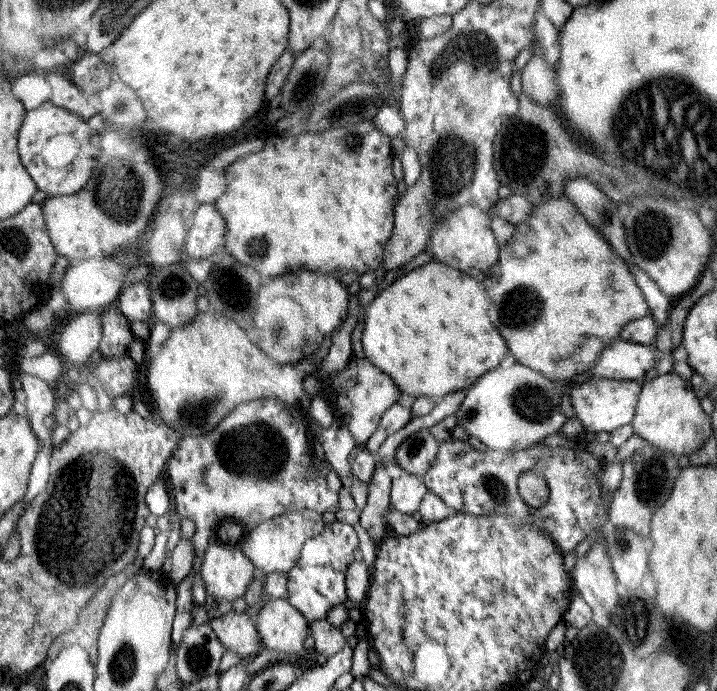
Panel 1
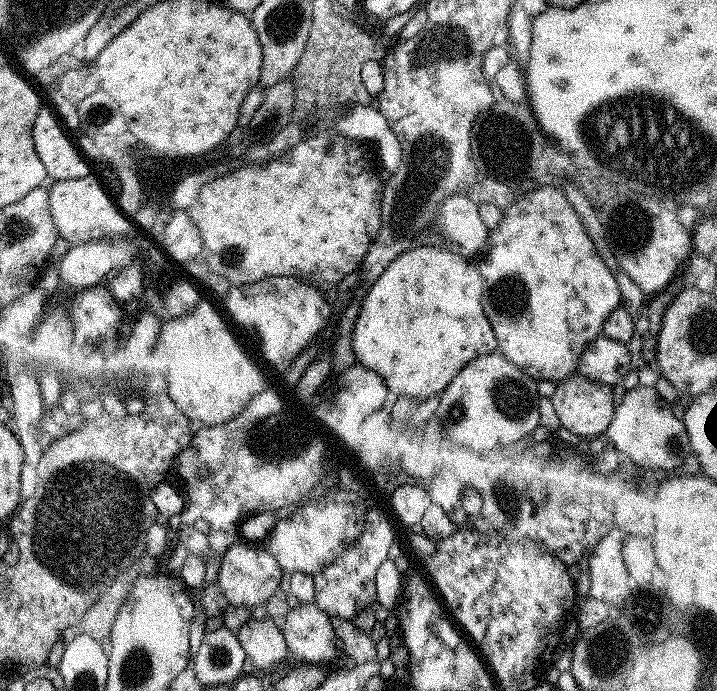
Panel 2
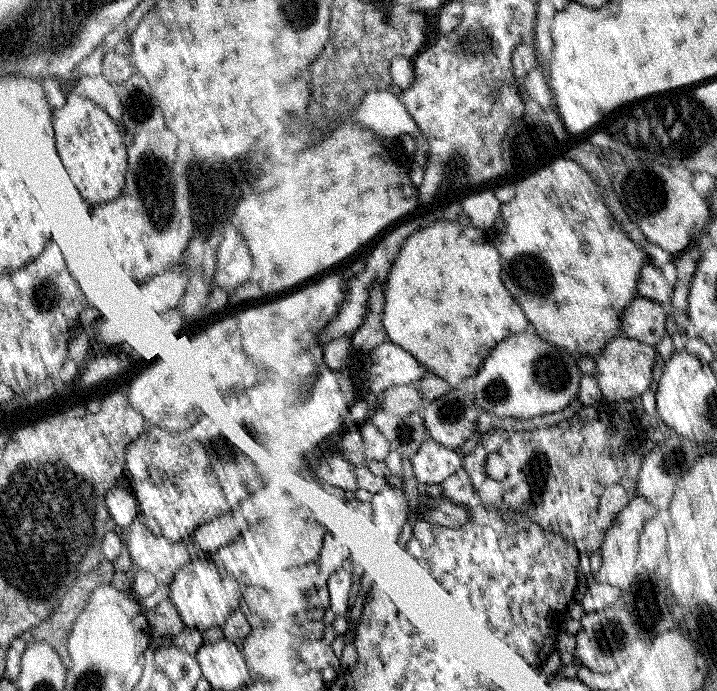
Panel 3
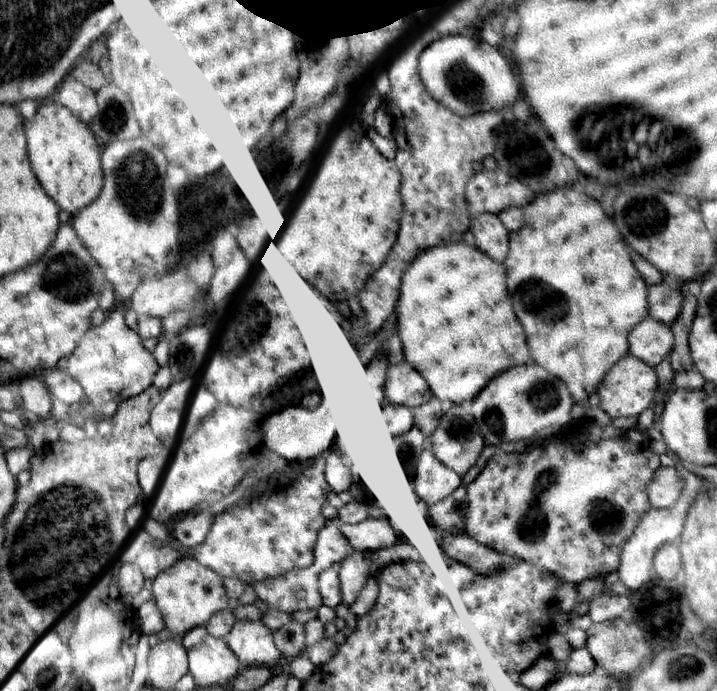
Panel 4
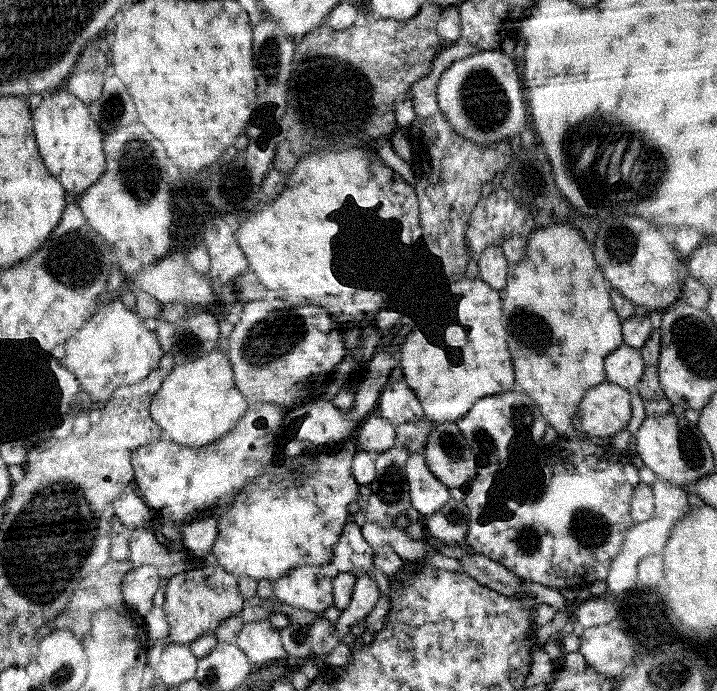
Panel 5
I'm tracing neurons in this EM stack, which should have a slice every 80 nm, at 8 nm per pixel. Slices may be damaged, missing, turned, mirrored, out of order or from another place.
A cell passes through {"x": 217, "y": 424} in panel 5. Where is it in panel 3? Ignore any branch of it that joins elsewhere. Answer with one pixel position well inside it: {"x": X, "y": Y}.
{"x": 204, "y": 359}

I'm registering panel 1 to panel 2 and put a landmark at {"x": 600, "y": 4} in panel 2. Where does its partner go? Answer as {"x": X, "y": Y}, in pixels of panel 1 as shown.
{"x": 617, "y": 0}

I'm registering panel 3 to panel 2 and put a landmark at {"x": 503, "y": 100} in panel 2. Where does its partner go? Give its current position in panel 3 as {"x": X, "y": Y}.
{"x": 534, "y": 103}

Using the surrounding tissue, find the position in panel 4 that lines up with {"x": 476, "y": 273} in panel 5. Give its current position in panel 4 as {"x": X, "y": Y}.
{"x": 474, "y": 246}

